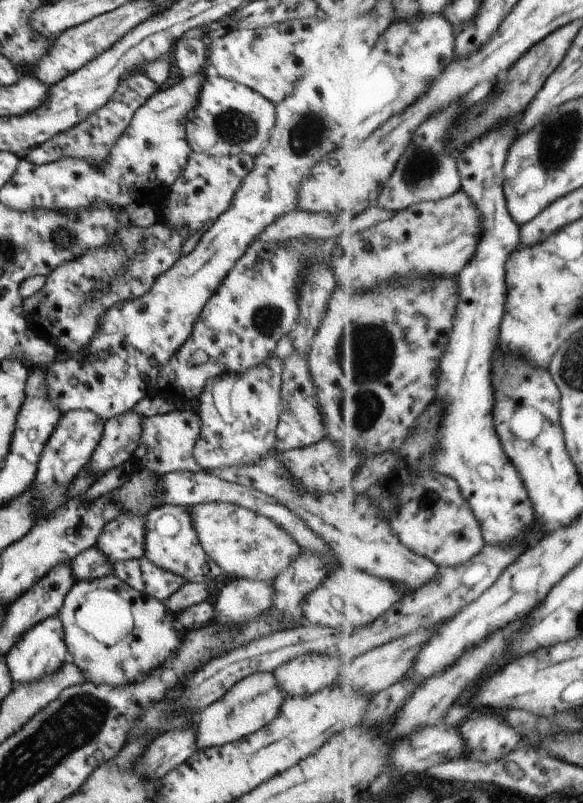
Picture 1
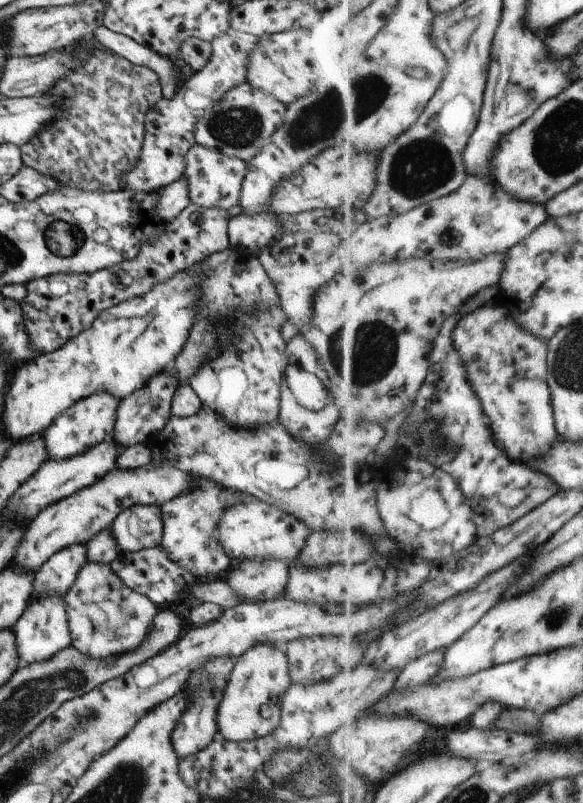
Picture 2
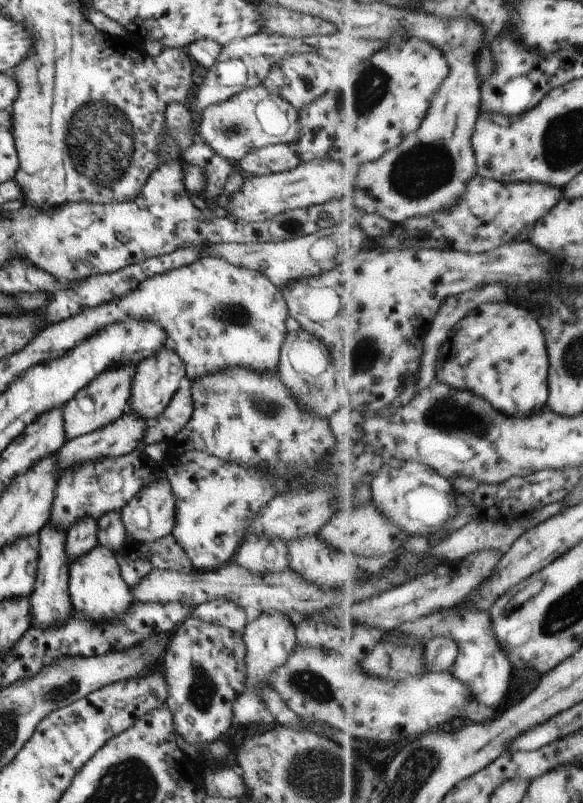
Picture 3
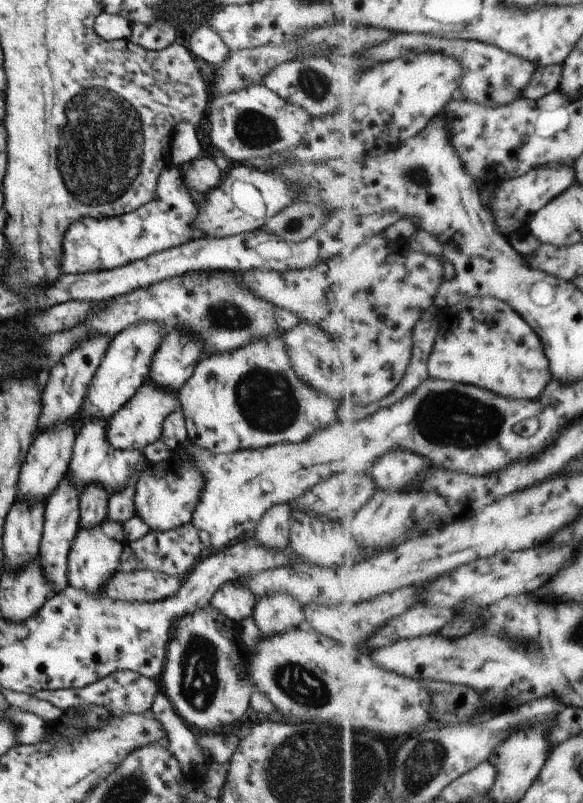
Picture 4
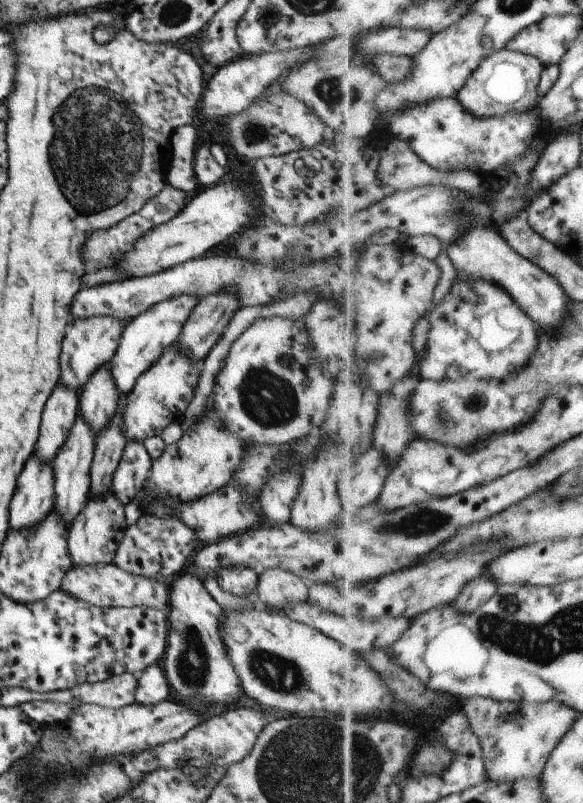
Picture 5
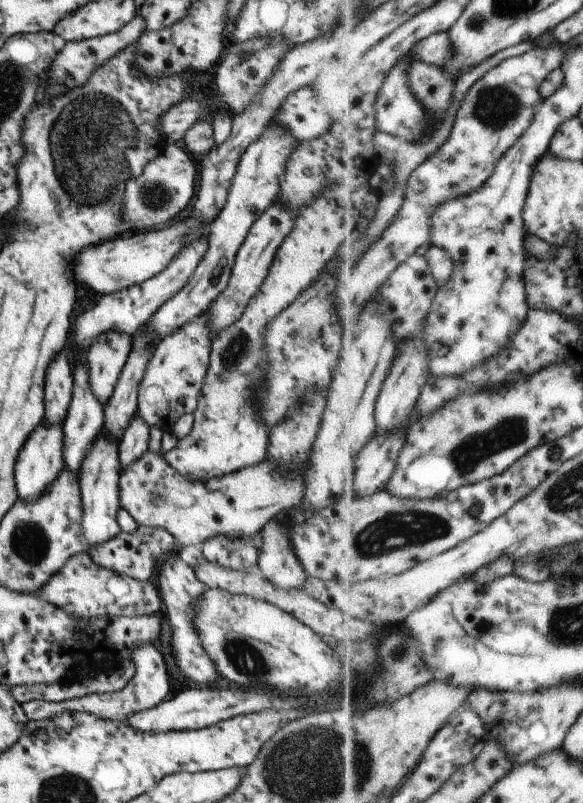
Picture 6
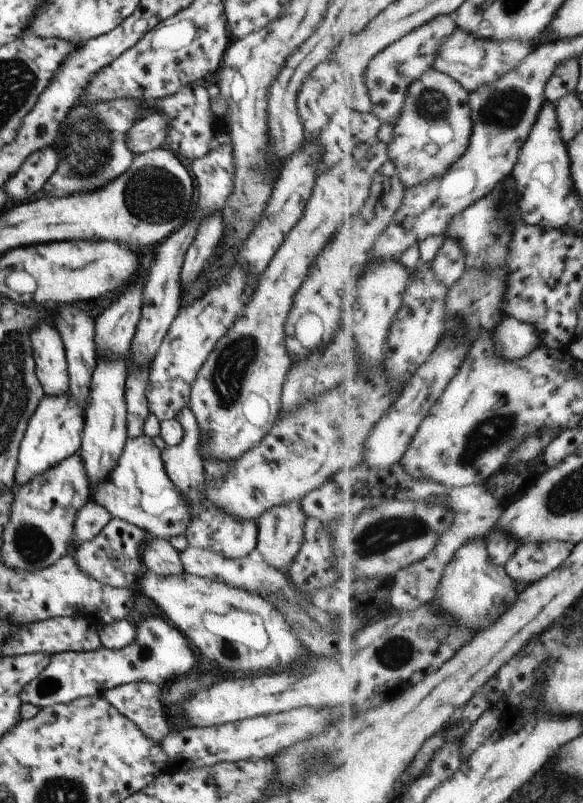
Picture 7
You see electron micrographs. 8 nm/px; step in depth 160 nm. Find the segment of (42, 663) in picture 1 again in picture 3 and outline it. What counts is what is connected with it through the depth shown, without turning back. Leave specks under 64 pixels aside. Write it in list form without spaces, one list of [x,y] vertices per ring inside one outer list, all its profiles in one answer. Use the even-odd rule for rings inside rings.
[[[49,522],[39,530],[39,556],[37,556],[37,578],[29,594],[30,624],[33,627],[49,627],[63,623],[71,612],[68,595],[68,558],[66,557],[66,531],[55,528]]]

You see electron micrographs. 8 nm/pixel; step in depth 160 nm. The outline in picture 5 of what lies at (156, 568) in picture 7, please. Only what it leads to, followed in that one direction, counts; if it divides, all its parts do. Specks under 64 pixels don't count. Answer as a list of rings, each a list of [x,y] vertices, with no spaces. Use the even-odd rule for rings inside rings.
[[[187,570],[179,572],[169,584],[168,607],[166,647],[160,661],[168,686],[171,686],[182,700],[199,700],[205,706],[235,706],[243,689],[218,632],[218,622],[224,615],[223,610],[207,593],[203,583]]]

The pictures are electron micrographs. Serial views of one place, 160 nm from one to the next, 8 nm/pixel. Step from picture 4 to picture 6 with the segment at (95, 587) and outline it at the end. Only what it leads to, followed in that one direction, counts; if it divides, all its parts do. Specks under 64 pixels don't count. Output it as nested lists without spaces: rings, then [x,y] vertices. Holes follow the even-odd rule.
[[[103,426],[101,433],[99,433],[94,441],[91,441],[90,448],[86,450],[86,453],[82,458],[82,466],[78,470],[78,487],[80,488],[80,501],[82,504],[80,525],[83,533],[83,542],[85,542],[85,550],[87,552],[91,547],[95,545],[102,545],[110,540],[110,538],[116,537],[116,534],[121,531],[116,523],[116,512],[119,510],[118,505],[118,478],[121,471],[120,462],[118,459],[118,442],[111,437],[108,437],[103,433]]]

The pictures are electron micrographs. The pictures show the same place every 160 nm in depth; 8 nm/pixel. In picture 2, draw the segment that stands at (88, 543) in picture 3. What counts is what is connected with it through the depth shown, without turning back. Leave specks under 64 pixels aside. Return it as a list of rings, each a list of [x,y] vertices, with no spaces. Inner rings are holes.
[[[83,543],[64,546],[54,552],[35,574],[31,599],[49,593],[63,596],[86,561],[86,545]]]

